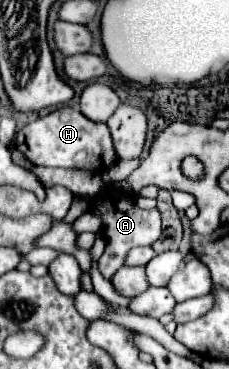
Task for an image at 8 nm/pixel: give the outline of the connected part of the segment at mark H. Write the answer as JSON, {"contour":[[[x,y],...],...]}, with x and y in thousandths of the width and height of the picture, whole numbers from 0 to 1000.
{"contour":[[[271,287],[236,304],[122,331],[96,352],[70,358],[70,401],[157,450],[236,450],[236,455],[332,455],[428,466],[507,439],[507,412],[463,336],[419,336],[358,314],[358,304]]]}

